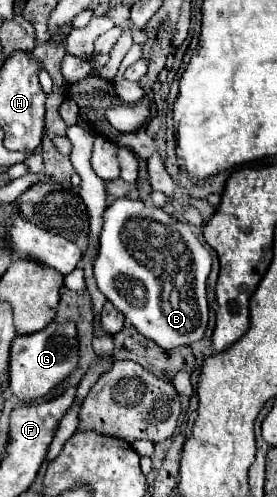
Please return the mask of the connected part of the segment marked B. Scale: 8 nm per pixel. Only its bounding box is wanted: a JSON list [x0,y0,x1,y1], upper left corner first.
[94,199,212,349]

